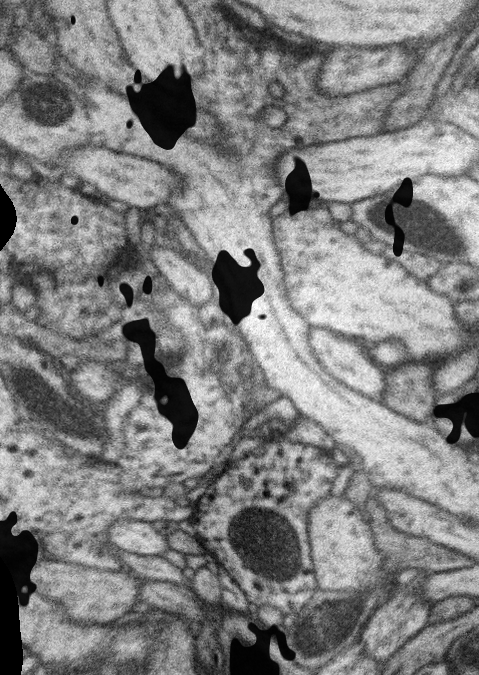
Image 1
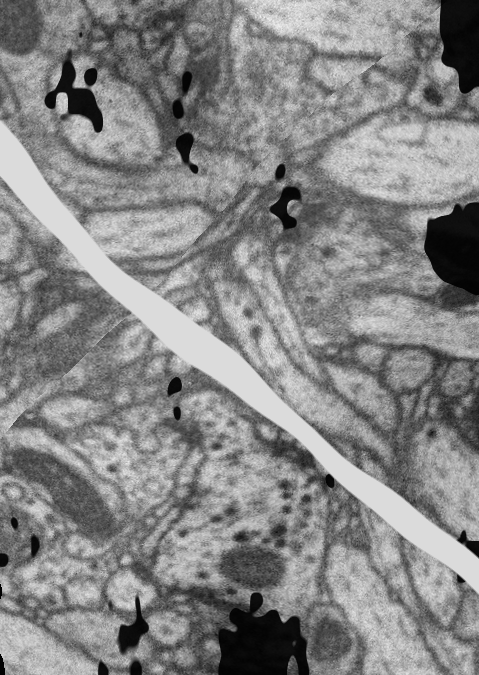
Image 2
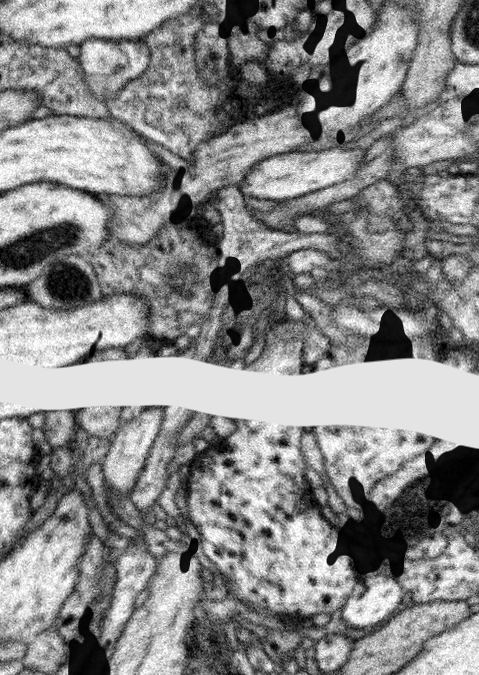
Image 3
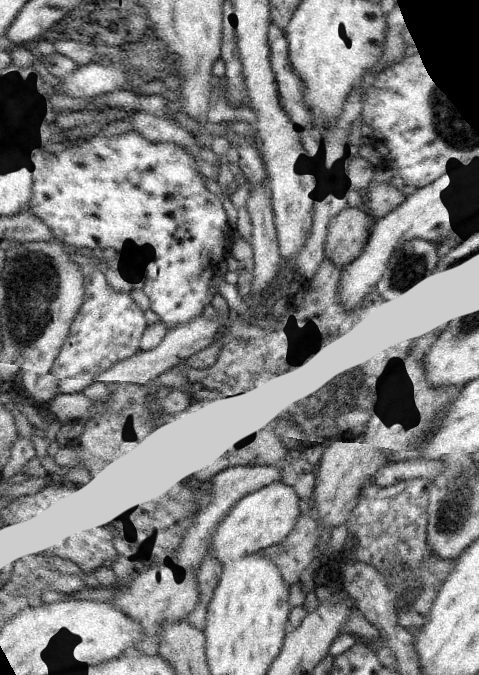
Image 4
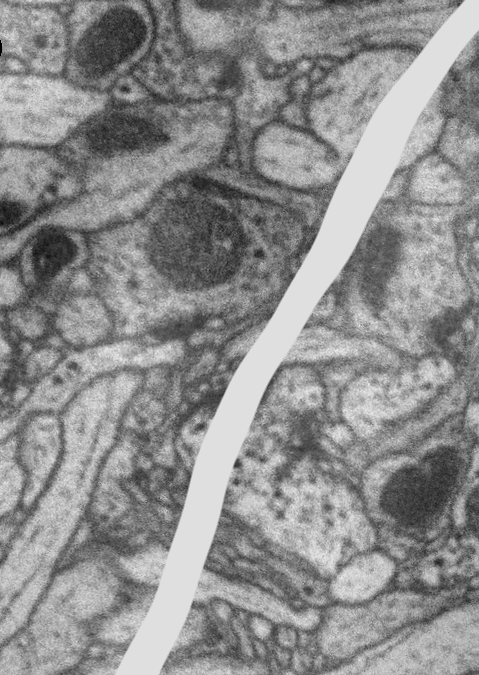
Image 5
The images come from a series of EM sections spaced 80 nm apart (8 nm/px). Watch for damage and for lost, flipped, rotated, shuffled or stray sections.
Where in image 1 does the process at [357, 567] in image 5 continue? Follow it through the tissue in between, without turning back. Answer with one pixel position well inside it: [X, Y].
[134, 536]

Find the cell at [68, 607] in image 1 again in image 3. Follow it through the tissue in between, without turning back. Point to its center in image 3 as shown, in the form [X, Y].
[376, 656]

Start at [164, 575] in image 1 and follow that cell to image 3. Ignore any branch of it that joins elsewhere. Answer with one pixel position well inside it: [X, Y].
[331, 652]

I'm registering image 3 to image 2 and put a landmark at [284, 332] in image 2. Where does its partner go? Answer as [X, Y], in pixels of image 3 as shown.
[217, 315]

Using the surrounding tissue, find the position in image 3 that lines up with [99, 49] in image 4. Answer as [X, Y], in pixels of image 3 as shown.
[228, 657]

